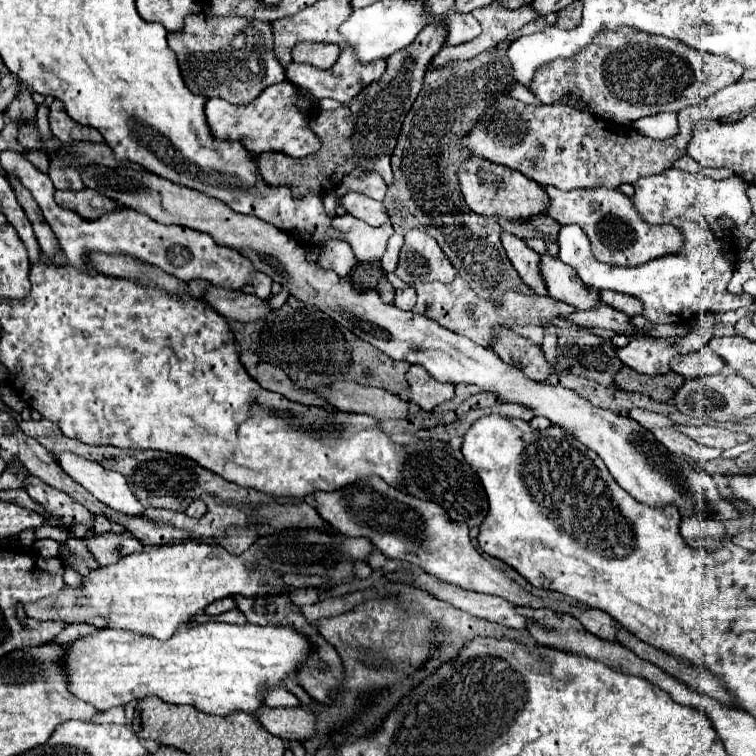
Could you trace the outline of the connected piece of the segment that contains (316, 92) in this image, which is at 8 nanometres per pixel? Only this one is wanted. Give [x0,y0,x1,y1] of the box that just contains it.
[286,47,386,103]

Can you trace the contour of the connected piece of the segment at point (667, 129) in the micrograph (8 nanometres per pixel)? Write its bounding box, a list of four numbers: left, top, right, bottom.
[634,112,678,140]

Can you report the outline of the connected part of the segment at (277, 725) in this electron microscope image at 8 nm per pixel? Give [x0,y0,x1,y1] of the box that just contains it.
[254,707,314,741]

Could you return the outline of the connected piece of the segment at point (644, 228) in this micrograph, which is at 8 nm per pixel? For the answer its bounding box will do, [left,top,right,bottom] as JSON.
[546,187,682,265]

